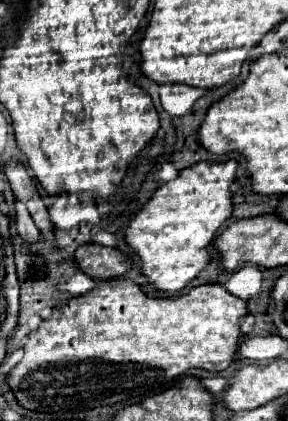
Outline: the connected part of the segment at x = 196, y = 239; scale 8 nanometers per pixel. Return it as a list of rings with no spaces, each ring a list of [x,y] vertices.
[[[200,161],[180,171],[174,181],[164,183],[126,229],[126,241],[142,259],[142,273],[158,291],[184,289],[208,263],[212,239],[232,217],[230,185],[236,177],[238,161]]]

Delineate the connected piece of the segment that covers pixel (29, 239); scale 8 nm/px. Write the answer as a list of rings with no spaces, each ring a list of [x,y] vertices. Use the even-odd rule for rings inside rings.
[[[22,203],[16,205],[16,229],[26,243],[40,243],[40,231]]]

